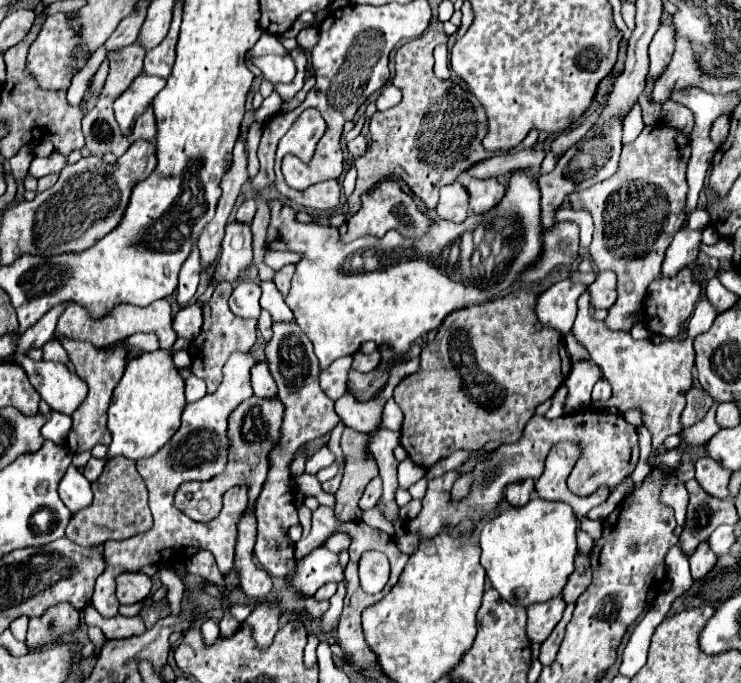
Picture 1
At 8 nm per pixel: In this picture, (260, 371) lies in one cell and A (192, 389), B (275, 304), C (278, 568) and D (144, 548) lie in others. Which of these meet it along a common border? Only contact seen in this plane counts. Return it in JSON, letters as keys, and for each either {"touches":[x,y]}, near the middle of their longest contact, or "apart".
{"A":"apart","B":"apart","C":{"touches":[273,377]},"D":{"touches":[250,377]}}

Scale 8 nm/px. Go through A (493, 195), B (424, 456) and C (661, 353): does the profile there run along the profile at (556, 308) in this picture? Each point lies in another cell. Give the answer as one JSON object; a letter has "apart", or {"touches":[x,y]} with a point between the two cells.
{"A":"apart","B":{"touches":[540,319]},"C":{"touches":[576,308]}}

